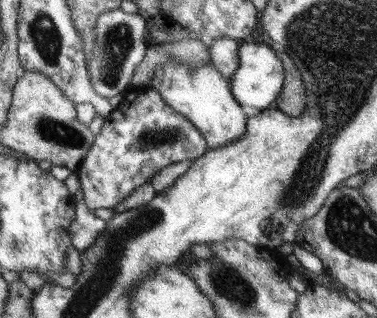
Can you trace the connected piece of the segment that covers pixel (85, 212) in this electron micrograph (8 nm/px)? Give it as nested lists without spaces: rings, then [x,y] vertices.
[[[75,201],[76,217],[68,227],[72,245],[78,250],[94,245],[96,237],[106,229],[106,219],[97,216],[96,211],[88,209],[85,202]]]

